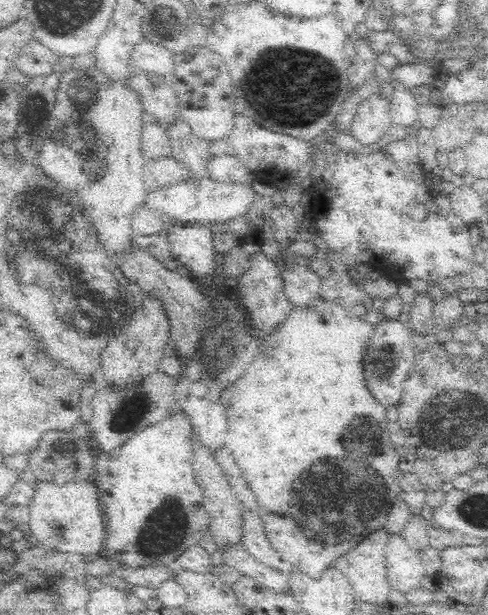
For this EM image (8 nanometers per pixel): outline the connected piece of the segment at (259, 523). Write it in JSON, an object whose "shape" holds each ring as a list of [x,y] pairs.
{"shape":[[[246,509],[243,511],[243,547],[257,561],[266,566],[289,573],[289,575],[293,574],[293,565],[289,561],[283,563],[267,539],[263,520]]]}

